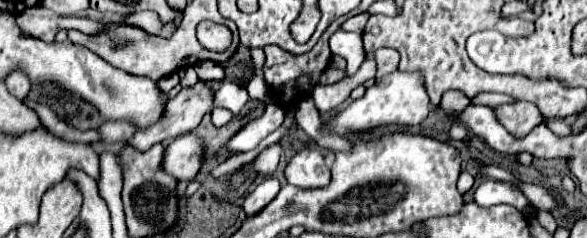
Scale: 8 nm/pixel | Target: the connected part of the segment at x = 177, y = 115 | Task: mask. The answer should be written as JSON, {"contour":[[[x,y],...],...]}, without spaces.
{"contour":[[[200,80],[194,88],[184,88],[176,98],[166,100],[166,114],[146,130],[138,130],[130,138],[130,146],[146,152],[150,146],[192,132],[206,112],[212,112],[212,92]]]}

